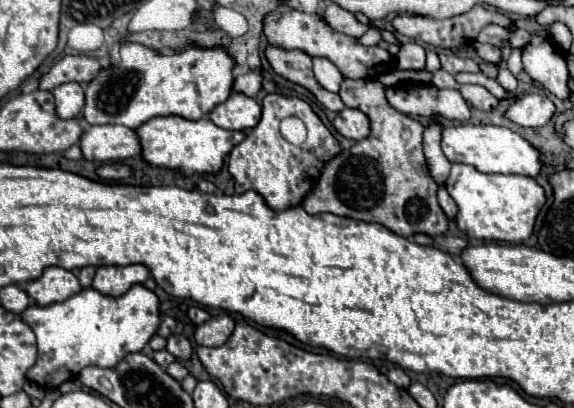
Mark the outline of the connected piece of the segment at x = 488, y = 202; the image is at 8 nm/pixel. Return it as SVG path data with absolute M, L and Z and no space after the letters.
M465 164L451 166L445 188L459 208L455 216L457 228L477 240L497 240L511 244L527 240L533 232L535 218L545 204L545 192L533 178L515 174L483 174Z

